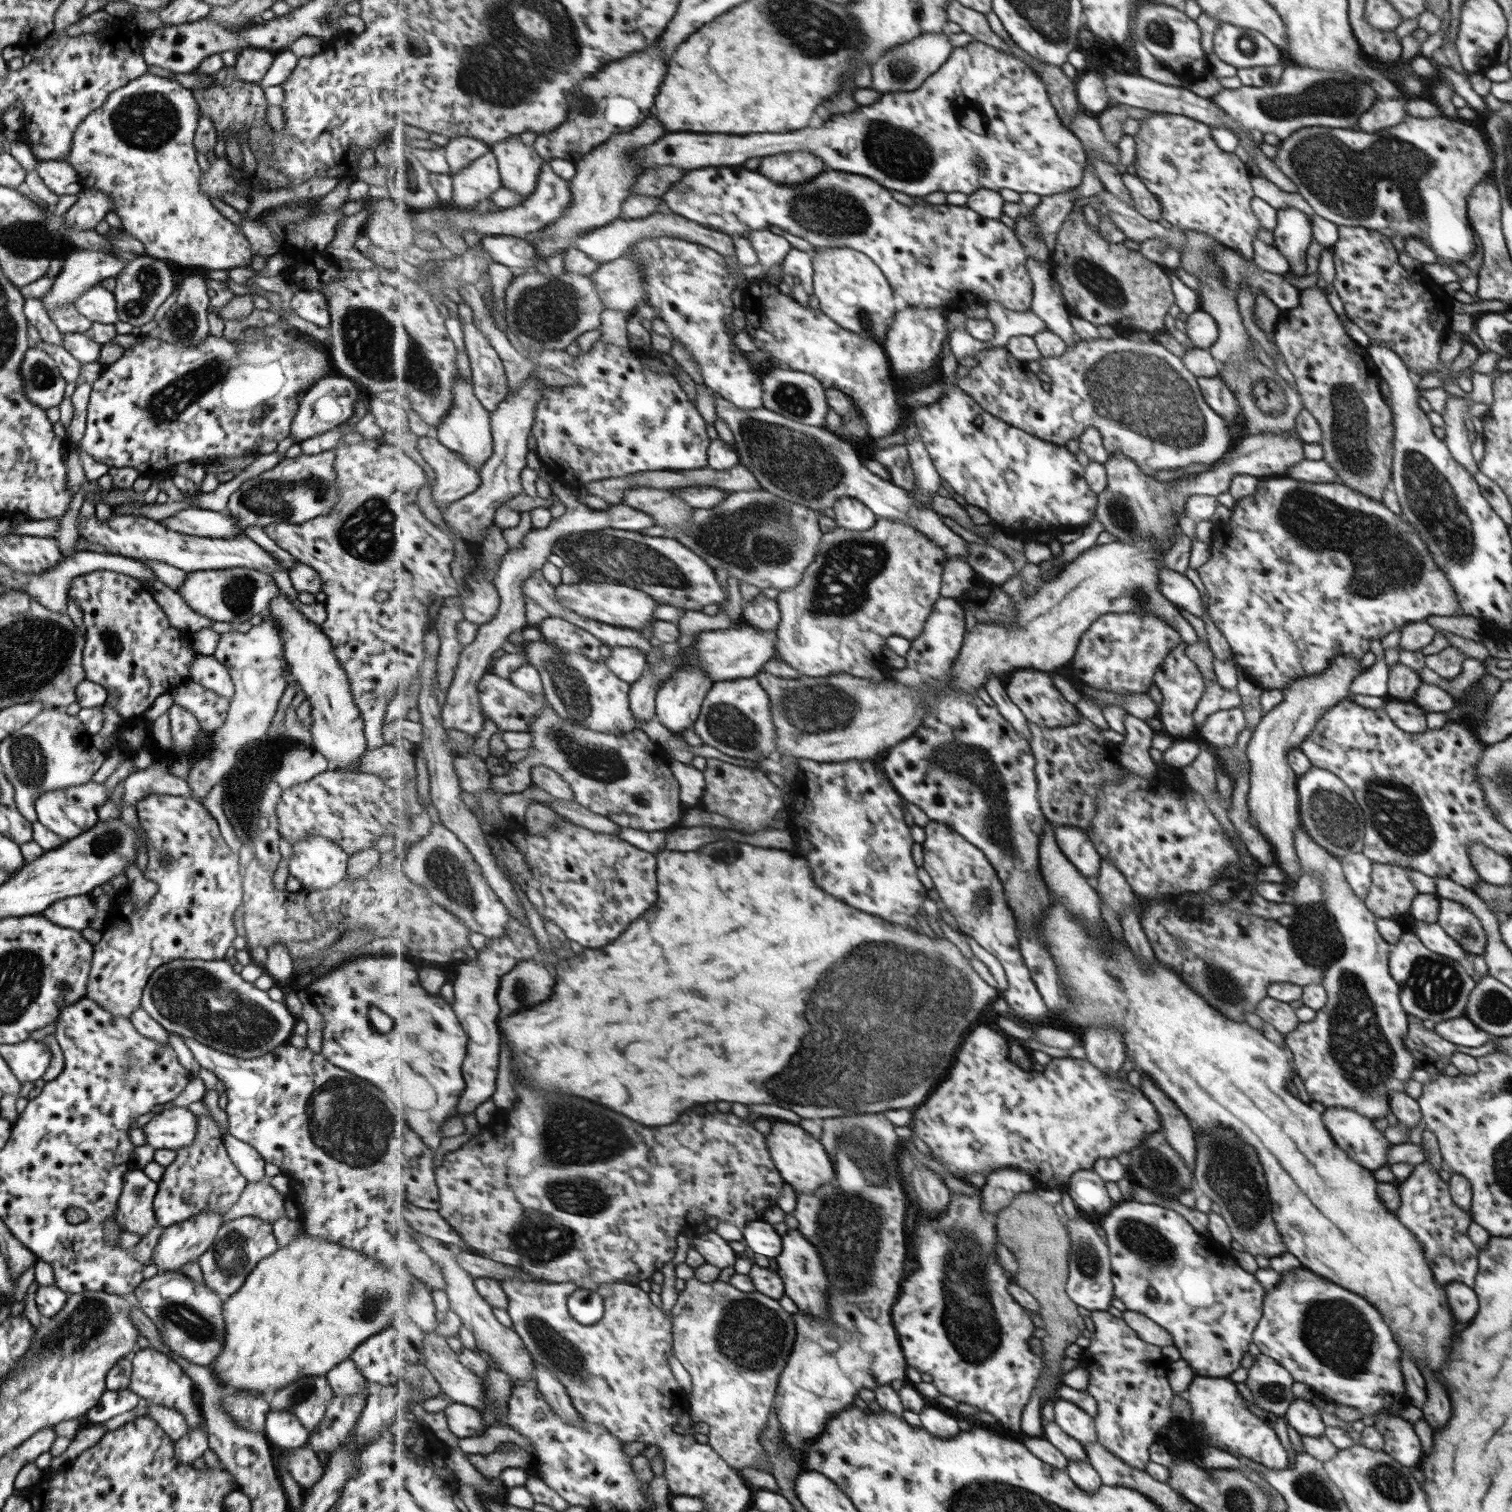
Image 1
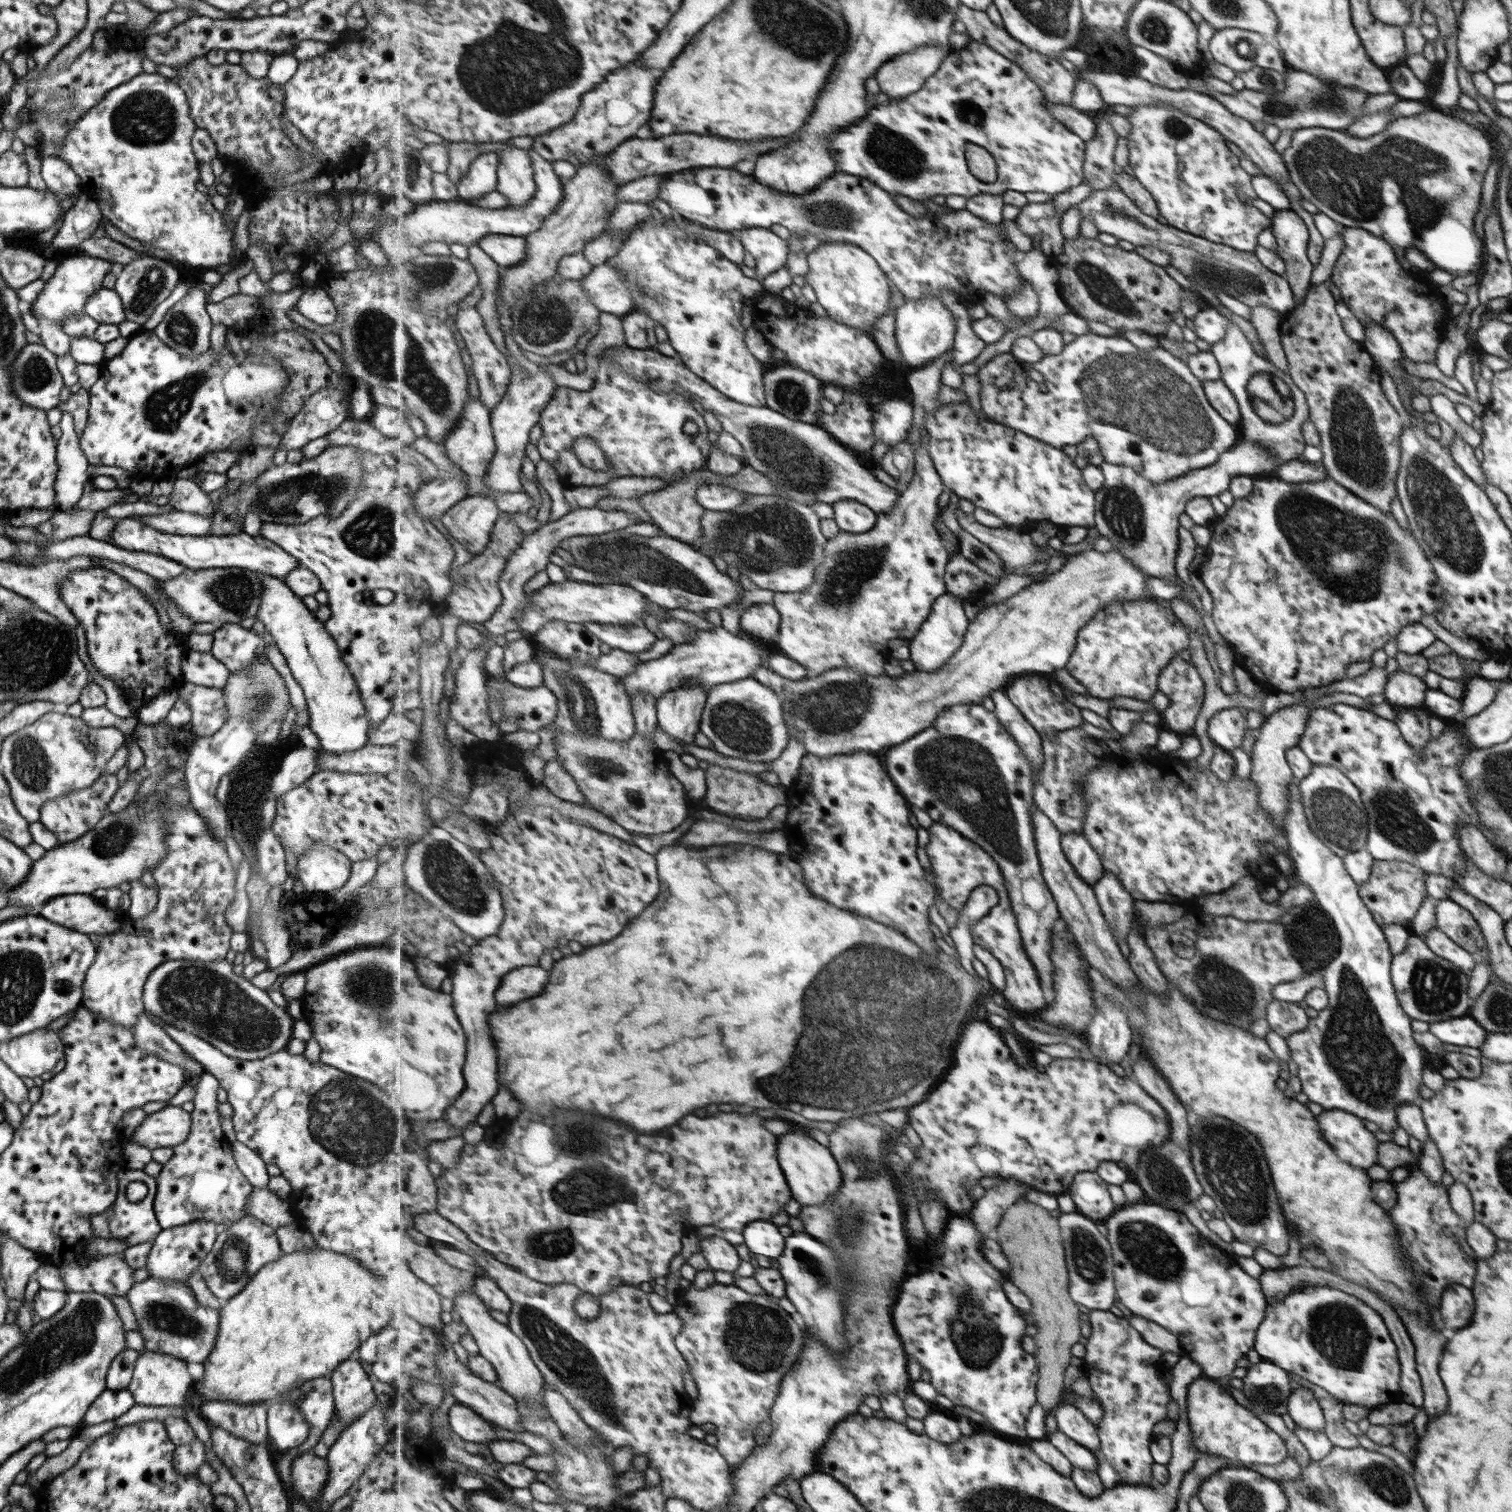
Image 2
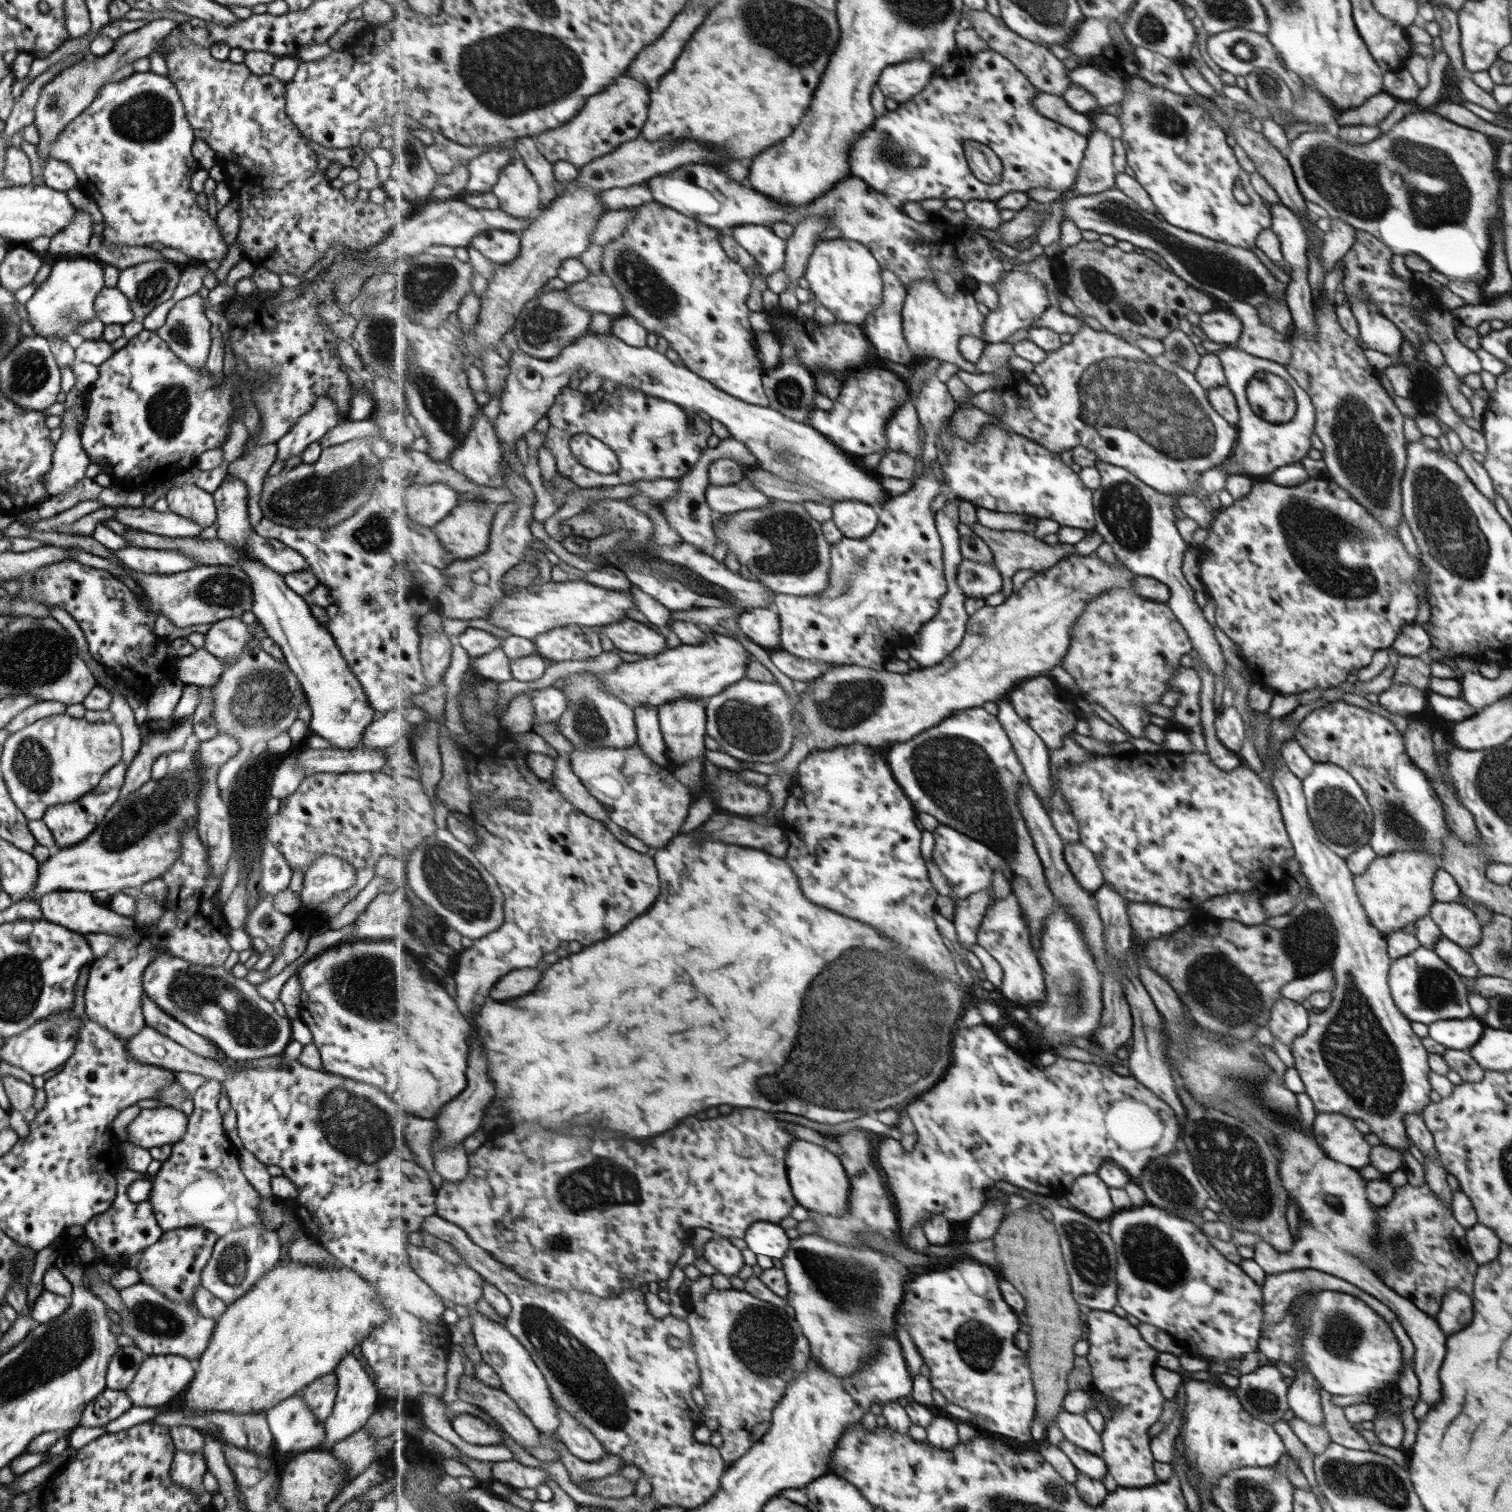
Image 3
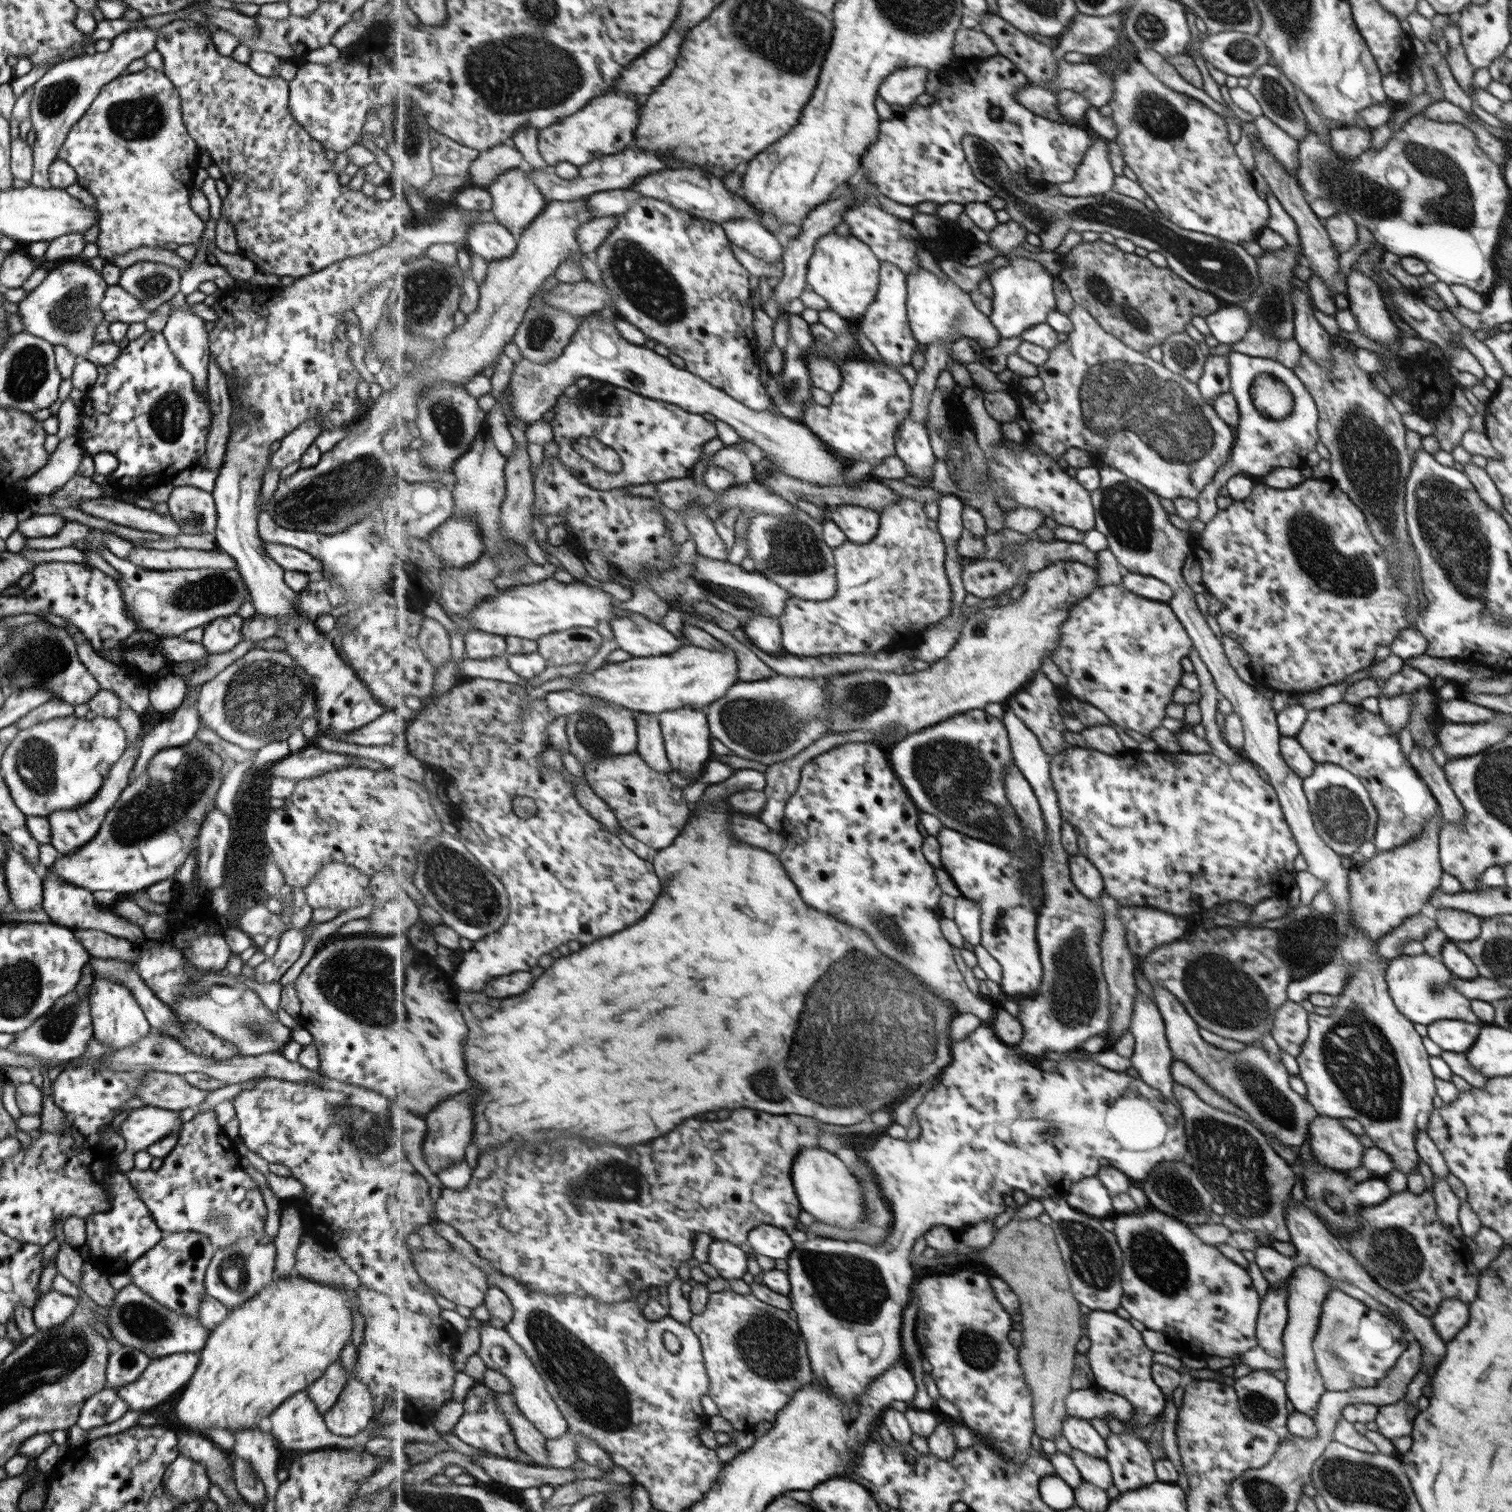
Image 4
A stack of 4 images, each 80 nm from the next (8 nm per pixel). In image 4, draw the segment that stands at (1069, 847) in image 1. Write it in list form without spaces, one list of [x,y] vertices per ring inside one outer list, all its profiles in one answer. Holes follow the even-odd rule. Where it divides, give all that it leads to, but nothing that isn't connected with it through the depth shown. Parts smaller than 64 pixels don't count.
[[[1068,853],[1068,864],[1074,887],[1088,899],[1100,898],[1104,885],[1098,869],[1082,854]]]

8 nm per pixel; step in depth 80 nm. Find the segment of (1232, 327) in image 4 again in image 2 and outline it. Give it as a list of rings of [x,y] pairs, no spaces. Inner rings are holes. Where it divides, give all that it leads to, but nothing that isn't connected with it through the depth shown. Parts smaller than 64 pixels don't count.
[[[1207,305],[1206,308],[1201,308],[1190,320],[1196,338],[1201,338],[1207,344],[1213,345],[1225,338],[1227,327],[1229,327],[1229,322],[1225,319],[1213,308],[1213,305]]]

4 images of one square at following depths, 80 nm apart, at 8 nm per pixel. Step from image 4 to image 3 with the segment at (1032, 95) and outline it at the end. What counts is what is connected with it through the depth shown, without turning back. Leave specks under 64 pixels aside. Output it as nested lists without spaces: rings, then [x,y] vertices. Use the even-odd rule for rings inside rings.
[[[1039,91],[1035,98],[1035,109],[1050,120],[1058,121],[1066,128],[1088,137],[1091,132],[1091,122],[1084,114],[1071,110],[1065,105],[1064,100],[1057,95],[1045,94]]]

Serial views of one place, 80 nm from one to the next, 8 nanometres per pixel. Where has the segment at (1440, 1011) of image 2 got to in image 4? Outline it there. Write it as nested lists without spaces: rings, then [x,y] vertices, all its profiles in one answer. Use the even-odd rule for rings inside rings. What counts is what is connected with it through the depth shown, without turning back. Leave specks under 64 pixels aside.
[[[1424,951],[1419,954],[1400,954],[1398,958],[1390,960],[1384,972],[1391,1001],[1407,1020],[1414,1021],[1415,1024],[1428,1025],[1447,1018],[1447,1020],[1479,1024],[1479,1028],[1485,1026],[1469,1010],[1467,997],[1461,996],[1453,988],[1450,982],[1455,978],[1454,973],[1440,959],[1429,956]]]

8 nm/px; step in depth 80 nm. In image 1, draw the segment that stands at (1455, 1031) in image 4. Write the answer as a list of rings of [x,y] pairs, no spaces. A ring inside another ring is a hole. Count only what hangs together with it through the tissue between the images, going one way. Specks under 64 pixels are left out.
[[[1458,1017],[1450,1020],[1443,1020],[1433,1026],[1435,1033],[1443,1040],[1450,1041],[1455,1046],[1477,1048],[1483,1046],[1491,1039],[1487,1032],[1483,1032],[1471,1023],[1466,1017]]]

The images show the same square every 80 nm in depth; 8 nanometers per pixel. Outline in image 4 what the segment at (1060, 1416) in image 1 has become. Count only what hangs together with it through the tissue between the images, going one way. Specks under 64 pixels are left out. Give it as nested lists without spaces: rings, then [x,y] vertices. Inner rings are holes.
[[[1067,1415],[1062,1423],[1061,1435],[1071,1448],[1105,1460],[1108,1451],[1105,1438],[1099,1436],[1090,1421]]]

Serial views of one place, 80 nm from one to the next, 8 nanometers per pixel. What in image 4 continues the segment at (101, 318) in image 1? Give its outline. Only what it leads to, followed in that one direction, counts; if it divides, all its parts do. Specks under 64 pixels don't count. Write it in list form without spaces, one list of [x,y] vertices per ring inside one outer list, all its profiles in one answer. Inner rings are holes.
[[[119,285],[108,286],[100,300],[99,308],[103,311],[103,321],[130,323],[144,322],[153,310],[144,309],[140,300],[125,292]]]

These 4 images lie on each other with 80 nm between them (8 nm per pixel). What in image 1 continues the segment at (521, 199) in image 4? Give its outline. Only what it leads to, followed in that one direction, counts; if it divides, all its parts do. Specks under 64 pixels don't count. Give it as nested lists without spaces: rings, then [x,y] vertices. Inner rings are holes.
[[[519,135],[492,145],[498,158],[502,187],[515,191],[521,197],[534,195],[544,158],[521,142]]]

